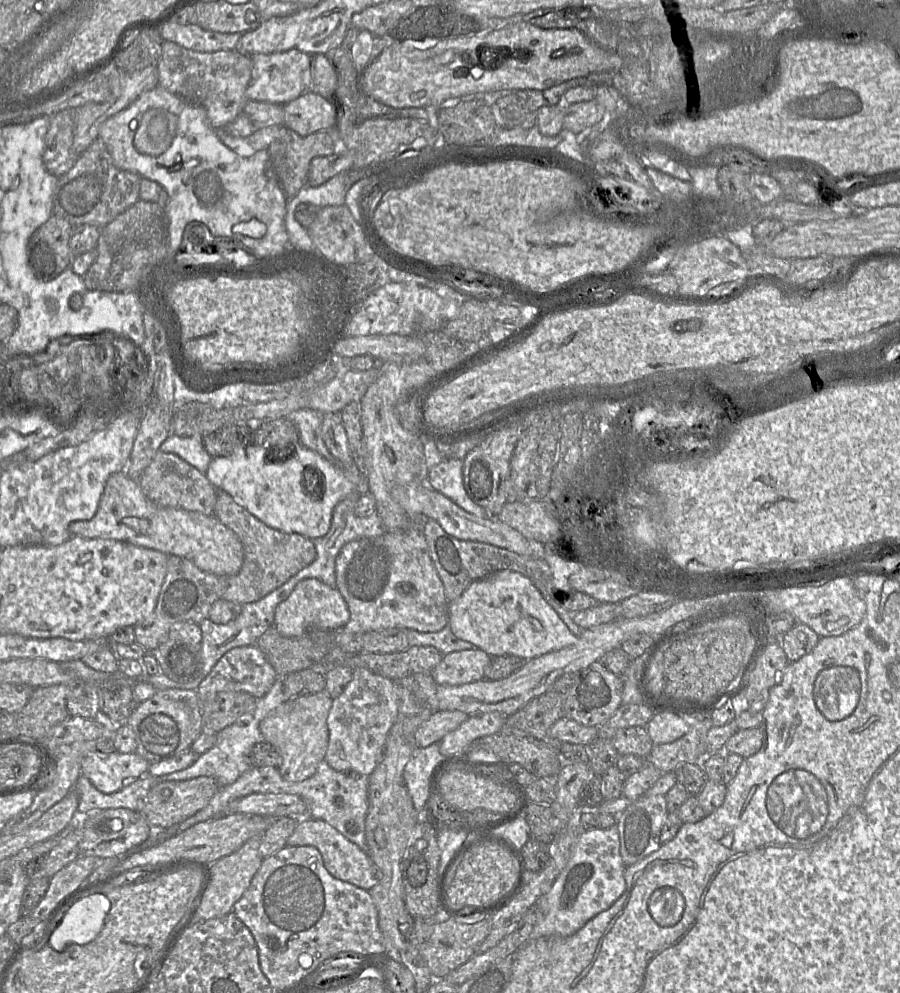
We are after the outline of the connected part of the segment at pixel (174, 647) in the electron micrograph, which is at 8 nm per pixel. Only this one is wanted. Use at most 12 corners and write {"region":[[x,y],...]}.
{"region":[[176,622],[151,654],[162,674],[189,683],[200,674],[200,624]]}

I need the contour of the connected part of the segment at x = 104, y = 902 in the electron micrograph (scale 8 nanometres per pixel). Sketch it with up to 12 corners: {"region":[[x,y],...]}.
{"region":[[85,894],[52,933],[56,949],[90,943],[103,928],[110,901]]}

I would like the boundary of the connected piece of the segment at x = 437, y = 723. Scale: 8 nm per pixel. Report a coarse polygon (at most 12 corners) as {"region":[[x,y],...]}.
{"region":[[436,711],[416,730],[415,747],[440,742],[468,714]]}

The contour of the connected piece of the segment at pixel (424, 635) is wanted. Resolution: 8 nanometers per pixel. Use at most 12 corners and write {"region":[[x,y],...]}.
{"region":[[448,624],[436,632],[407,630],[410,646],[434,647],[443,655],[477,649]]}

